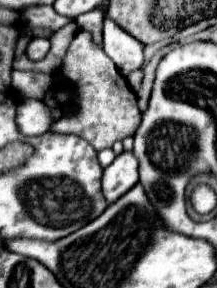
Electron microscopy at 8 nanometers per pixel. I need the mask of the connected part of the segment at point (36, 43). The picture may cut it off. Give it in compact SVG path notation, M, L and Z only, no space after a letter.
M34 37L26 47L26 55L30 61L40 61L46 57L48 49L50 49L50 41L46 37Z

